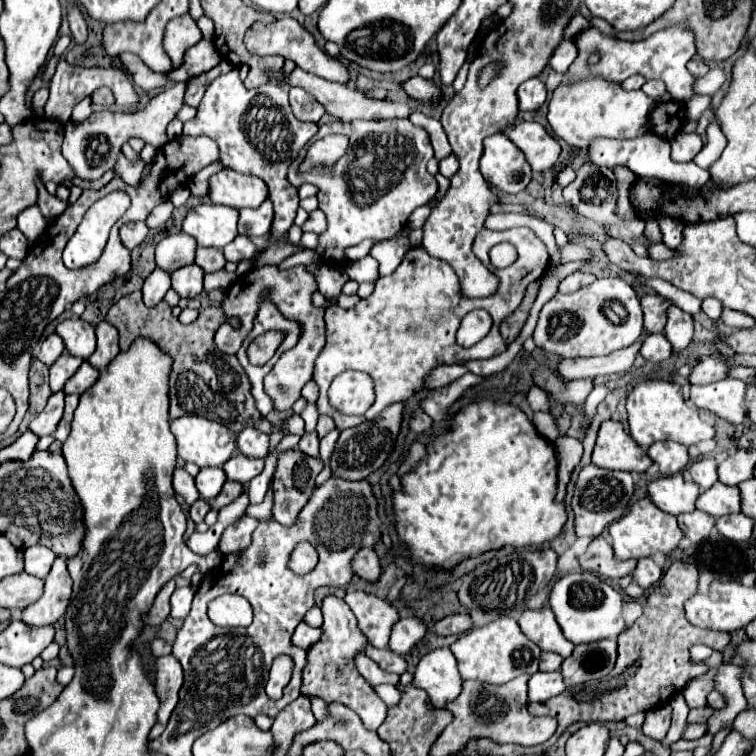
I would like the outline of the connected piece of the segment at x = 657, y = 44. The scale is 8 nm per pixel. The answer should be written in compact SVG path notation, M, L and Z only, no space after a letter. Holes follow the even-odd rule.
M670 26L666 30L658 30L656 34L640 42L626 42L626 40L610 38L610 36L604 36L598 28L590 28L576 38L576 44L578 44L580 54L570 66L564 82L574 82L578 78L586 78L588 74L600 74L608 78L610 82L622 82L632 74L642 74L648 80L652 78L662 80L666 88L670 90L674 102L688 102L690 98L696 96L694 92L696 78L686 70L686 64L696 54L696 48L692 42L692 32L686 30L684 26ZM592 54L600 56L600 62L596 66L586 64L586 58Z

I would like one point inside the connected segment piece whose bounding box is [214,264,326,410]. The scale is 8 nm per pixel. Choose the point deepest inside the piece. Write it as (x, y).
(292, 289)

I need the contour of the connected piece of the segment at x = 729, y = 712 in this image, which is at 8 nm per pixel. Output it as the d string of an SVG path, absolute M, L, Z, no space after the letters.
M722 664L720 666L714 682L716 682L716 690L720 690L726 696L728 704L726 704L726 708L722 708L722 712L714 714L708 720L710 734L716 734L724 724L732 724L734 716L748 706L744 692L742 692L742 680L740 680L744 670L746 670L744 666L736 666L736 664Z

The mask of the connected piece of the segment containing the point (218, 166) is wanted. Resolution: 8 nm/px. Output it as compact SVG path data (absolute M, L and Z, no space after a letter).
M220 161L213 162L212 164L206 166L200 174L196 174L192 178L192 182L188 182L188 188L192 192L192 196L206 196L208 194L208 178L214 174L214 172L219 172L224 169Z

